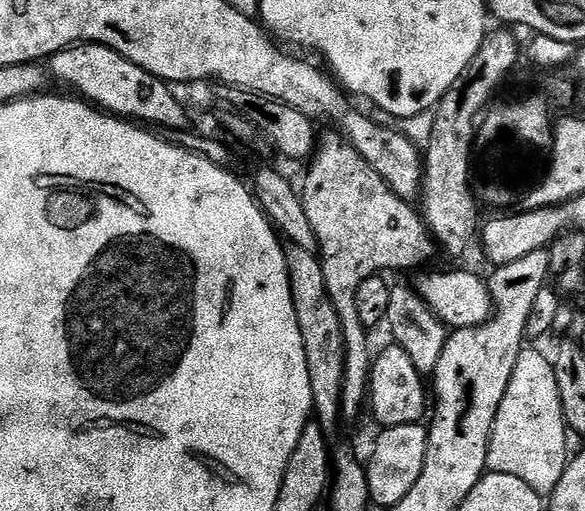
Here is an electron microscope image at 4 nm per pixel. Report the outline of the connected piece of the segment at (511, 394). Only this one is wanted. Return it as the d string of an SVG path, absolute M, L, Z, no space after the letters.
M520 348L517 365L513 367L513 375L505 387L505 397L501 399L495 416L487 451L487 468L493 473L514 475L529 483L533 491L549 495L557 483L561 483L561 475L565 475L567 470L569 430L563 421L552 358L546 357L539 349L527 348Z

